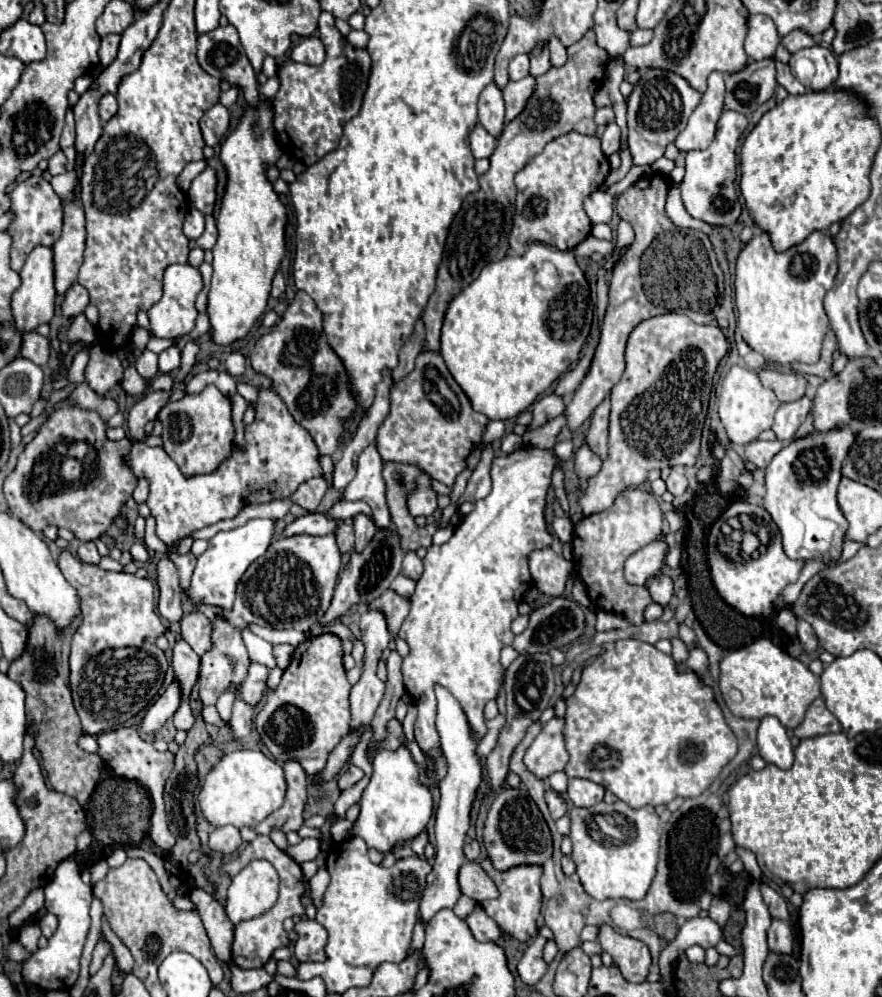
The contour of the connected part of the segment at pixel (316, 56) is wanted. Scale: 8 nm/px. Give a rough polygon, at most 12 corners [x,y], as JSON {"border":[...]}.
{"border":[[318,36],[302,38],[290,58],[294,62],[324,62],[324,44]]}

